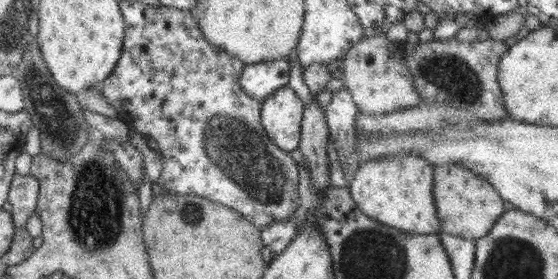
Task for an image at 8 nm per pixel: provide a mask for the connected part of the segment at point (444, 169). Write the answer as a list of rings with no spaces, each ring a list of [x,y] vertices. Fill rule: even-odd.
[[[446,164],[434,169],[433,197],[440,223],[440,233],[458,235],[466,239],[482,238],[504,210],[504,200],[498,191],[480,175],[458,164]]]

